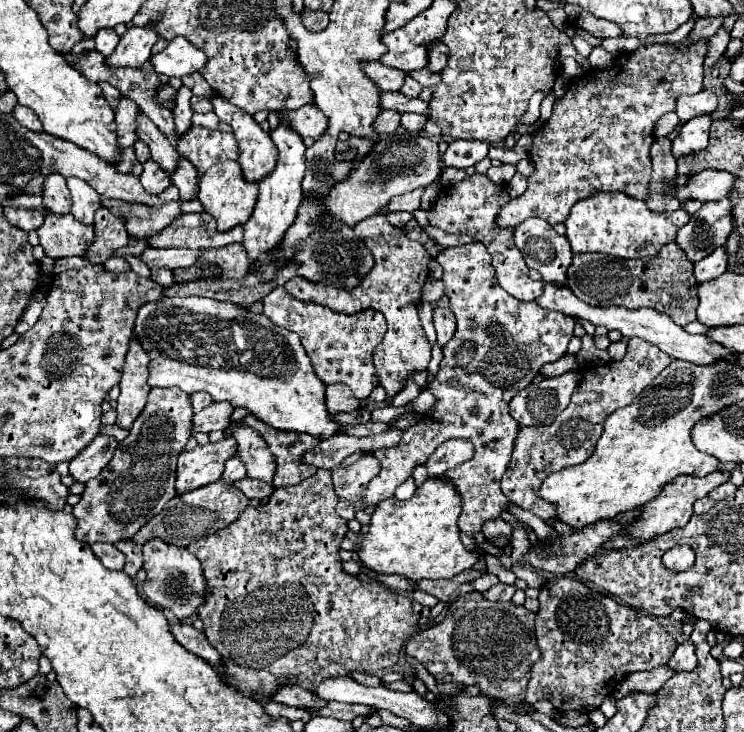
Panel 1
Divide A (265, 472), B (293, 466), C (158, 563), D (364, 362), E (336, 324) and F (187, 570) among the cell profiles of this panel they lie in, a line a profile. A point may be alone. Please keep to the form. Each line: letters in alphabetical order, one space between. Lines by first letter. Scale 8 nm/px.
A
B
C F
D E

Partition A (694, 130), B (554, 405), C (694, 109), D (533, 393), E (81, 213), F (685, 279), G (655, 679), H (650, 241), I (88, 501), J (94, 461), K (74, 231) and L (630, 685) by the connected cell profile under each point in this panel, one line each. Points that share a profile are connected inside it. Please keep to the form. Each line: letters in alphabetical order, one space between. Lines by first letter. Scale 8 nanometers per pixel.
A
B D
C
E
F
G L
H
I
J
K

